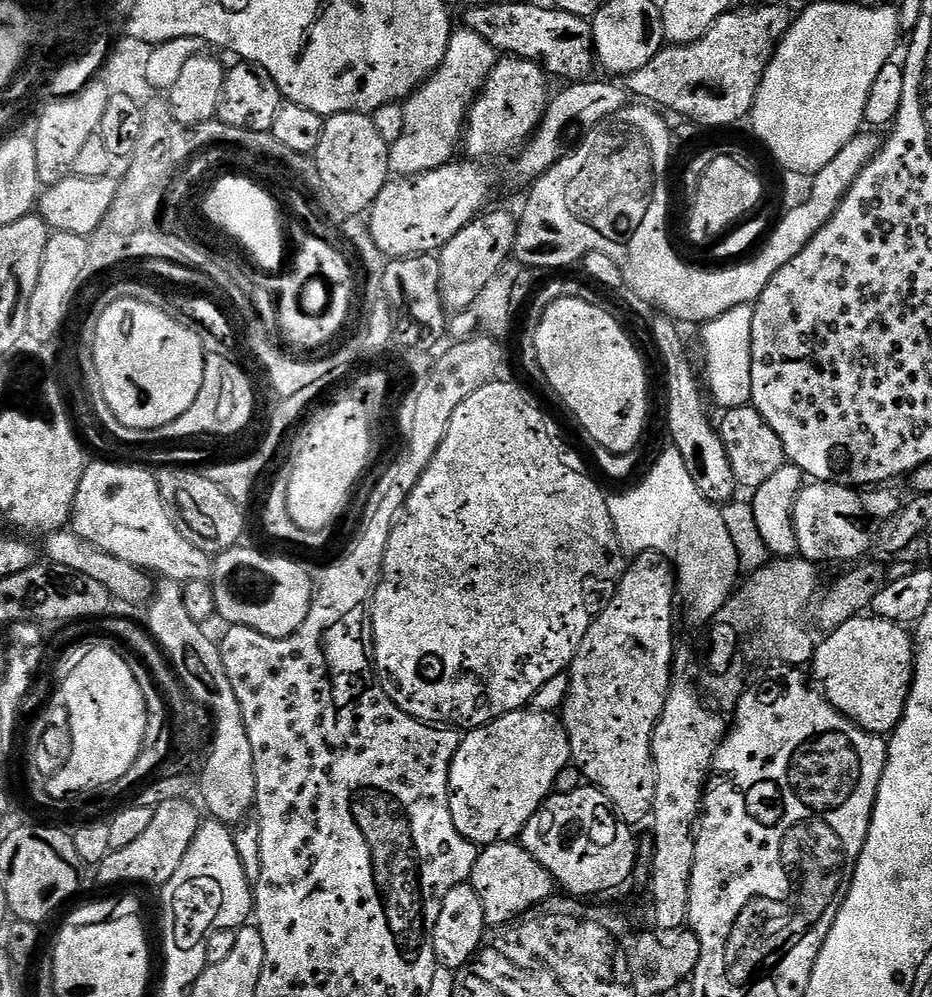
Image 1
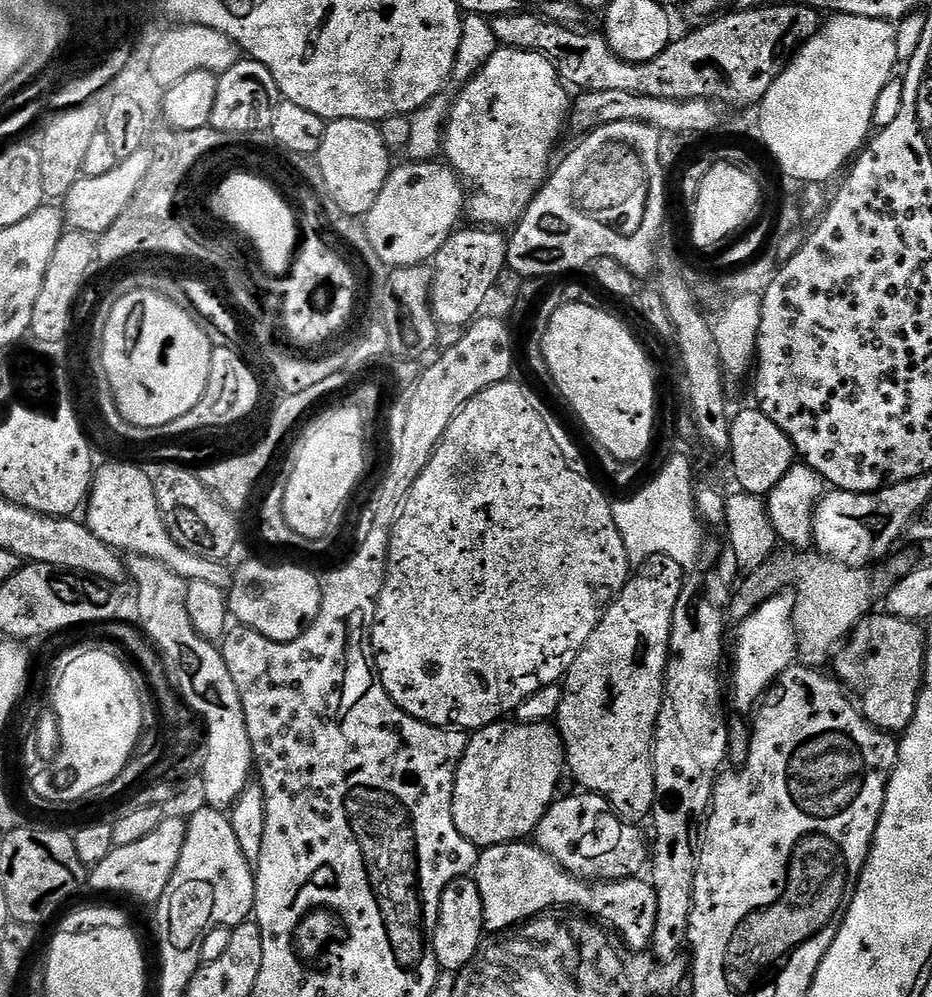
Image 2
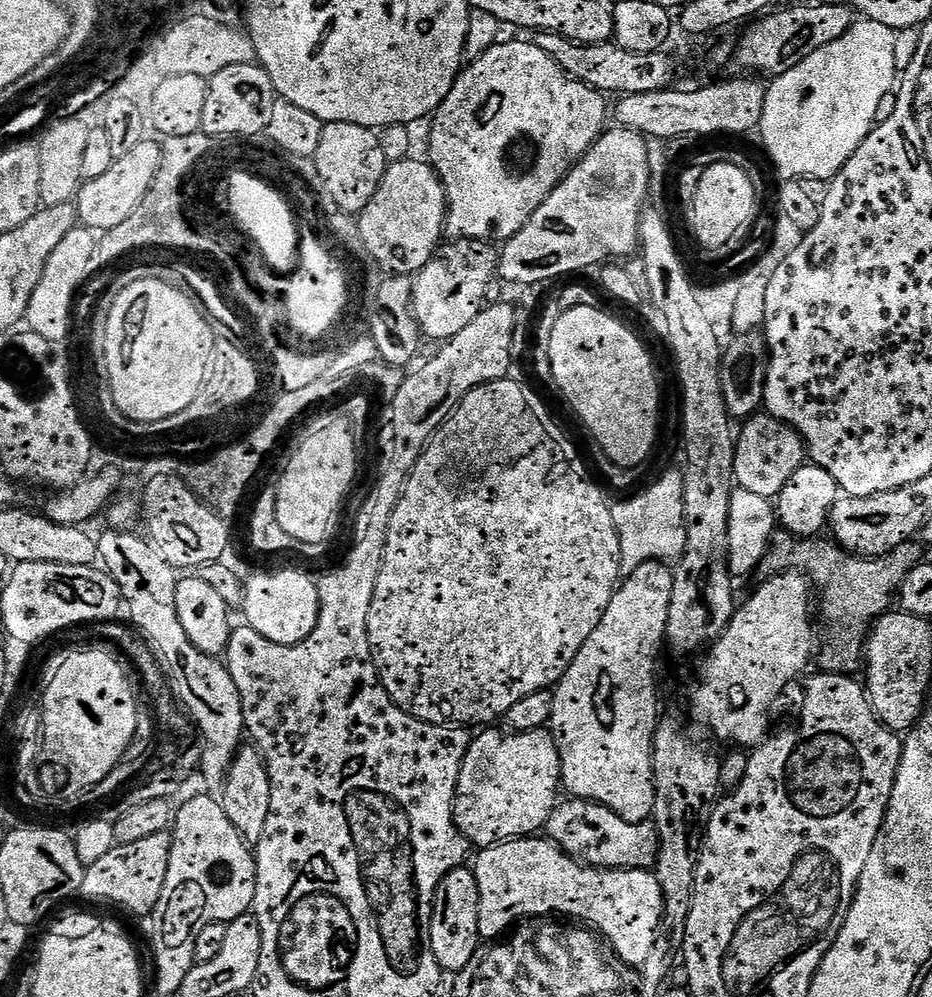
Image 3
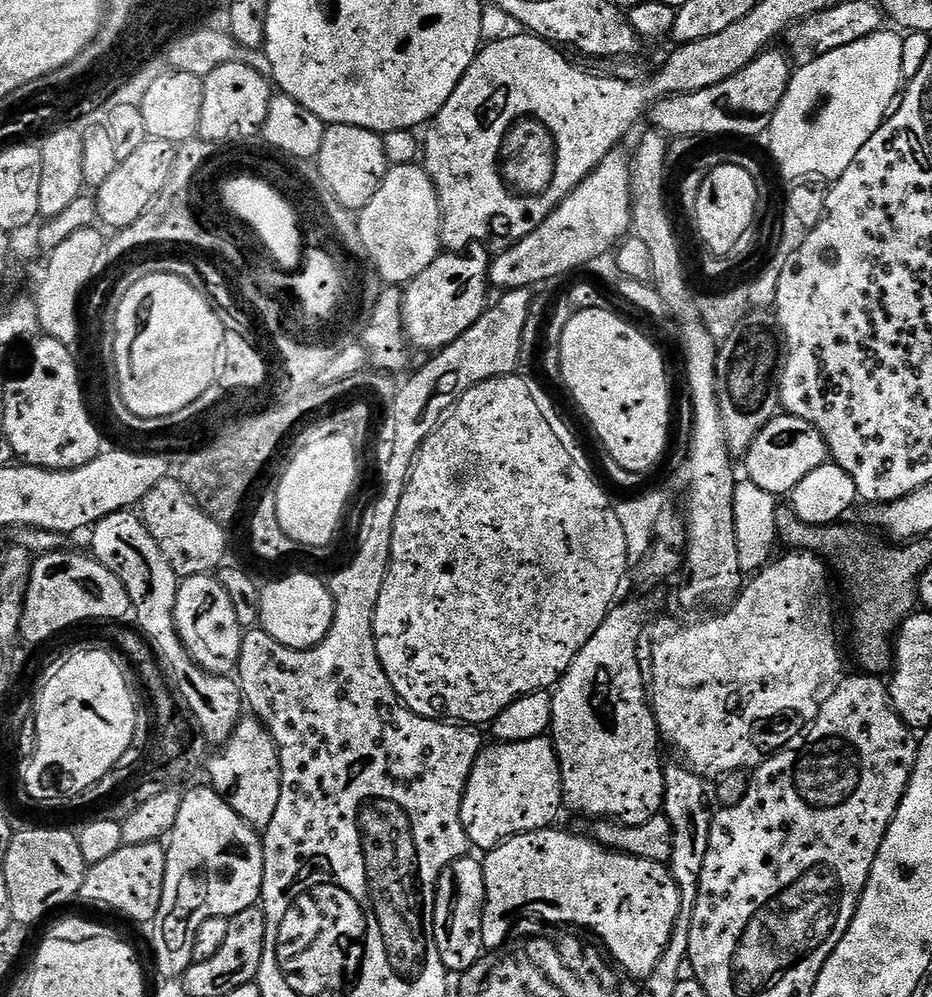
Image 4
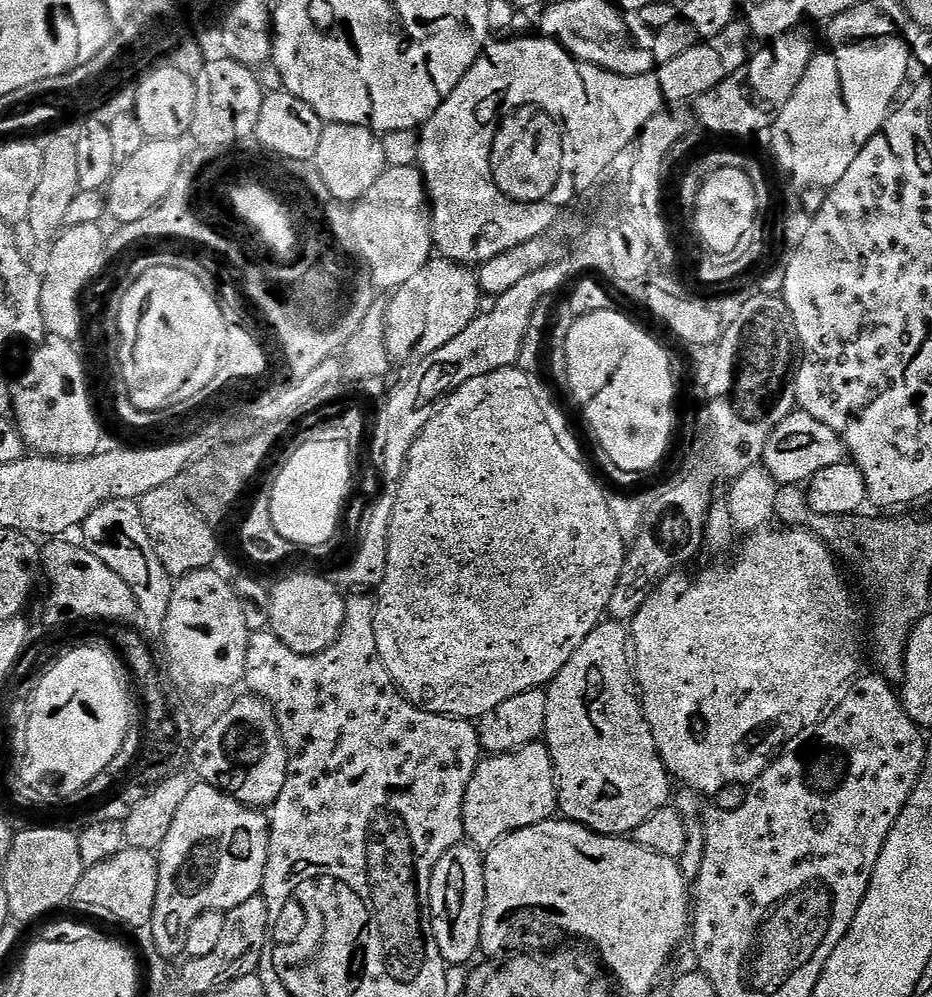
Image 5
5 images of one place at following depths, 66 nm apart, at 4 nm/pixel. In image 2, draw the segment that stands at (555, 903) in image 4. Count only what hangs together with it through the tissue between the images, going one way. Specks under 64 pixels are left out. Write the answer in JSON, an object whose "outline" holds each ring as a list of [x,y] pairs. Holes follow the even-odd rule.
{"outline":[[[532,842],[499,844],[483,849],[476,857],[474,879],[478,894],[482,894],[485,933],[505,932],[507,928],[515,928],[549,910],[573,908],[603,922],[609,929],[616,928],[615,935],[629,949],[647,949],[651,945],[656,918],[656,892],[647,879],[579,880]]]}

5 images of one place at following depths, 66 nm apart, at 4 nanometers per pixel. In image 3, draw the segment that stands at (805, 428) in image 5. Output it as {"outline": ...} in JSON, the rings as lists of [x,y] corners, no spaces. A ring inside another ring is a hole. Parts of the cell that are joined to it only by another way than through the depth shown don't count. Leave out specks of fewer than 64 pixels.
{"outline":[[[757,414],[739,429],[734,462],[735,483],[769,498],[779,497],[790,478],[806,463],[806,443],[796,429],[767,414]]]}

